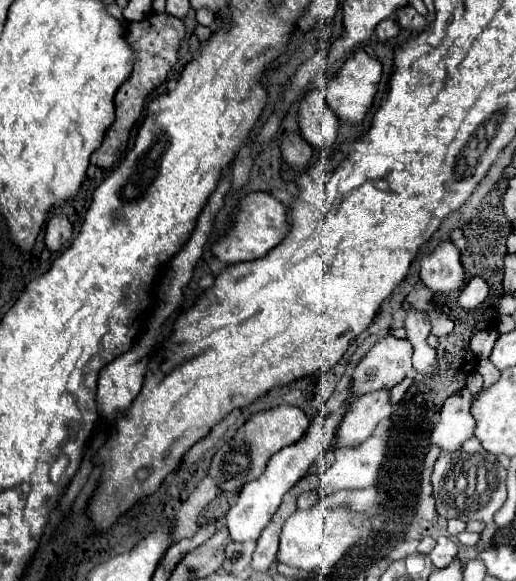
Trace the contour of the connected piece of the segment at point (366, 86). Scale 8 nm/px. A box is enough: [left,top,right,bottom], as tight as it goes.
[325,49,381,123]

